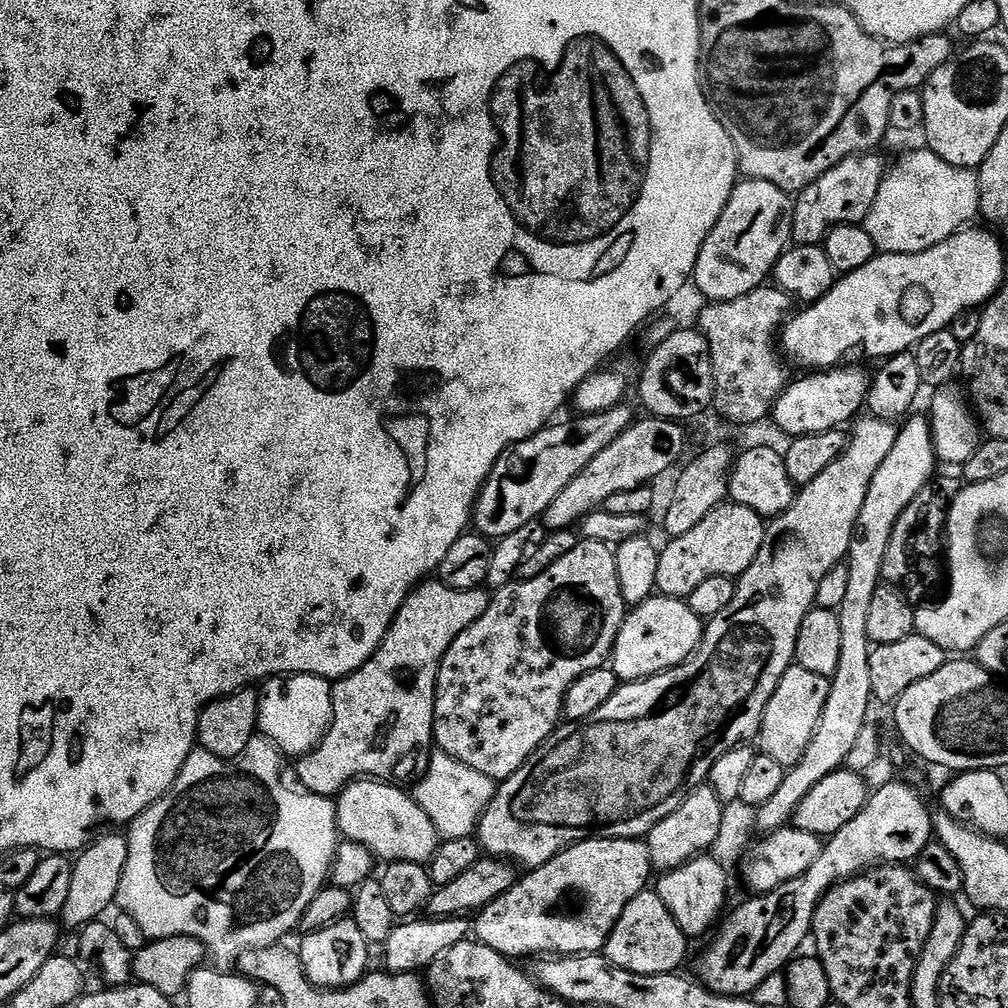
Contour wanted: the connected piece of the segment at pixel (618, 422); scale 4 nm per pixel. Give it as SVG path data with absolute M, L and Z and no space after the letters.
M628 402L615 404L610 410L598 414L583 414L565 424L549 423L538 434L512 445L498 458L498 462L483 480L484 485L476 500L474 528L481 536L503 538L522 530L522 526L535 524L544 511L586 470L586 462L592 461L618 434L622 434L634 422Z

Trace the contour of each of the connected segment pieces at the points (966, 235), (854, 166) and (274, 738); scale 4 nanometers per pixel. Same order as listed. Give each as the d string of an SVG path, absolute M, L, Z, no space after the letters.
M968 226L963 230L954 233L950 238L946 238L946 242L938 242L938 246L930 246L930 250L922 250L914 254L894 254L893 252L885 252L876 255L870 262L866 262L866 266L862 266L862 270L854 270L853 272L843 273L837 279L835 286L828 291L822 298L818 298L814 303L801 307L801 312L796 317L789 319L782 328L782 352L789 361L797 360L804 367L804 370L827 370L843 365L844 360L851 352L865 352L868 356L880 356L879 358L887 358L896 356L900 352L906 352L915 349L920 341L925 340L930 334L945 331L951 325L955 316L961 316L969 310L979 309L988 303L997 292L1000 291L1004 280L1004 248L999 235L995 231L989 230L987 227Z
M870 151L846 158L799 192L792 210L792 240L796 244L820 244L838 224L863 225L874 206L874 198L878 198L886 171L883 158L876 155L880 154Z
M291 673L271 677L265 681L259 693L259 733L288 757L299 758L312 752L324 740L332 724L333 700L329 681L308 673Z

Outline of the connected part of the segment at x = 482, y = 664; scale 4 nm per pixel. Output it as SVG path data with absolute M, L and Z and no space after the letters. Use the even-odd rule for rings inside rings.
M581 539L579 543L574 545L569 552L562 553L545 572L540 572L529 580L517 579L505 588L499 589L489 599L486 614L482 614L478 622L474 622L462 634L458 634L458 638L452 643L450 650L446 650L440 663L436 679L436 705L432 727L435 747L441 752L450 754L450 758L458 758L458 762L474 770L482 770L482 774L486 774L493 782L503 782L506 778L510 778L510 774L517 772L526 762L526 758L530 758L530 754L534 754L534 750L538 750L538 746L542 746L542 742L546 742L546 738L552 736L562 723L564 696L568 693L570 686L582 674L588 674L595 668L605 667L606 661L612 655L612 647L616 644L616 635L626 615L626 605L618 582L616 553L613 545L603 544L597 540Z

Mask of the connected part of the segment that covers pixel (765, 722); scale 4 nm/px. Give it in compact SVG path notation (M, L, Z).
M799 666L788 668L786 674L782 674L782 682L778 682L778 690L774 690L760 723L758 748L763 755L774 758L774 762L782 762L786 770L800 761L822 718L829 683L829 677Z

